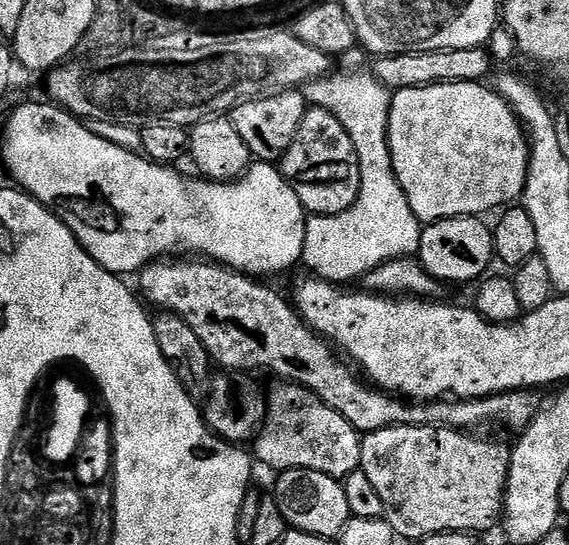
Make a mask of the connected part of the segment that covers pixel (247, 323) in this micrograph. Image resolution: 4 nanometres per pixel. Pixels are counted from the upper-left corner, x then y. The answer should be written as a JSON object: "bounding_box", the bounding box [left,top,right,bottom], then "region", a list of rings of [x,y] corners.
{"bounding_box":[139,256,539,435],"region":[[[173,256],[168,260],[158,260],[149,263],[144,270],[140,271],[139,279],[141,278],[141,290],[139,294],[142,299],[150,307],[157,306],[158,311],[165,311],[167,313],[174,313],[175,316],[181,317],[191,326],[191,329],[199,340],[202,341],[203,348],[209,353],[210,358],[222,371],[225,372],[253,372],[249,370],[266,370],[269,374],[274,374],[274,379],[284,380],[294,386],[302,386],[311,391],[315,396],[319,396],[319,400],[323,400],[323,404],[327,404],[331,408],[335,408],[335,412],[339,412],[339,416],[343,416],[343,420],[347,420],[347,424],[351,424],[362,435],[370,434],[376,430],[382,430],[383,428],[391,428],[392,426],[449,426],[453,430],[463,430],[466,432],[476,431],[476,426],[506,426],[509,430],[514,432],[520,432],[528,428],[528,426],[535,420],[537,411],[539,409],[539,401],[532,389],[526,388],[524,390],[508,390],[505,394],[493,394],[489,398],[467,398],[464,400],[434,400],[432,402],[423,402],[420,404],[410,404],[408,401],[402,400],[400,397],[387,394],[383,390],[378,390],[376,386],[370,384],[368,381],[362,380],[351,369],[350,363],[346,361],[344,357],[330,343],[326,342],[321,335],[316,334],[315,331],[307,325],[302,319],[300,314],[297,313],[292,301],[288,297],[285,298],[277,290],[272,290],[269,286],[264,286],[264,281],[258,280],[256,277],[240,274],[237,270],[232,270],[230,266],[223,266],[220,262],[214,262],[212,260],[194,260],[189,256]]]}

